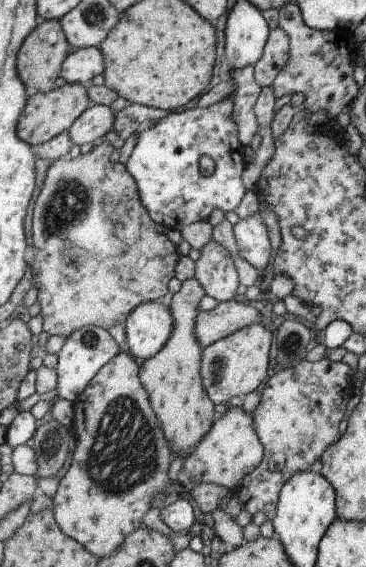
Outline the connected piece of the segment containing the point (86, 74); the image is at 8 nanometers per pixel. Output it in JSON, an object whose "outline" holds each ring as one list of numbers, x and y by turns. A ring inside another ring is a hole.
{"outline":[[99,47,78,48,62,65,61,77,67,83,89,83,106,69,105,54]]}

